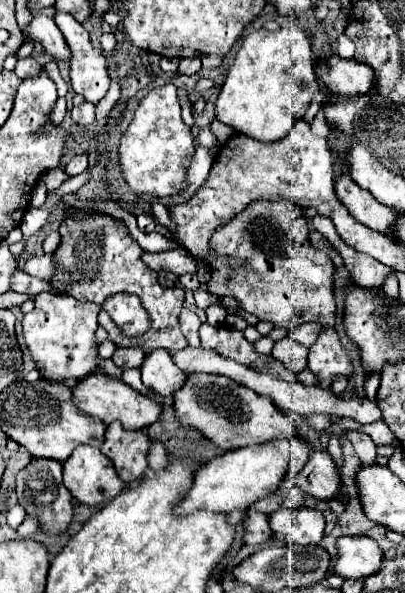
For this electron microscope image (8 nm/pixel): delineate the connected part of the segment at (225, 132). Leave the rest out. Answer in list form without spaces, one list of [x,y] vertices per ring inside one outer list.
[[[216,118],[211,124],[211,129],[221,145],[224,145],[235,134],[235,131],[230,126],[221,123]]]

